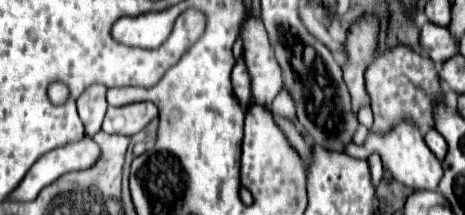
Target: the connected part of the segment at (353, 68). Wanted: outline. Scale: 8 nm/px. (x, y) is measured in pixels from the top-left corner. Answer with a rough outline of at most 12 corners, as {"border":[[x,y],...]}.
{"border":[[362,18],[346,40],[342,64],[354,112],[368,104],[364,70],[374,58],[376,20]]}

